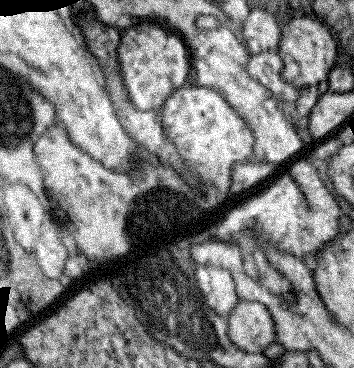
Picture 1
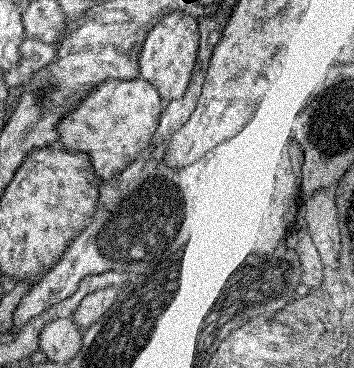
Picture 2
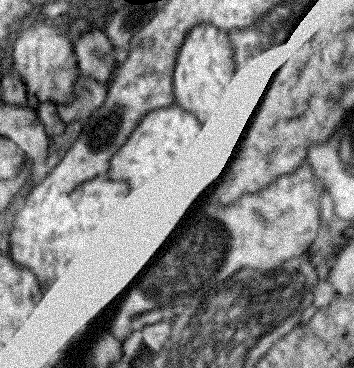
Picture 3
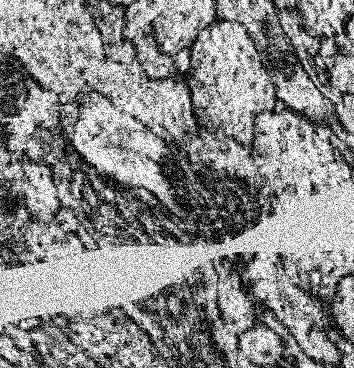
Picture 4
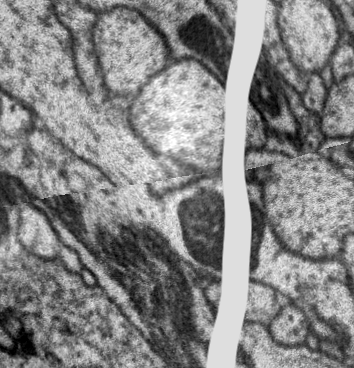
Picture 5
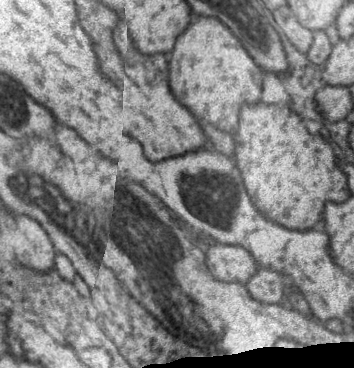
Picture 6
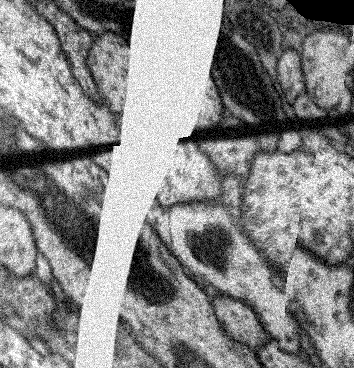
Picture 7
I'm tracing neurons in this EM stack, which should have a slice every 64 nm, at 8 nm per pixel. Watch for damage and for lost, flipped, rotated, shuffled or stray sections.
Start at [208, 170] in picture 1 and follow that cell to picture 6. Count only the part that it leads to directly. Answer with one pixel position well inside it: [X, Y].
[210, 70]

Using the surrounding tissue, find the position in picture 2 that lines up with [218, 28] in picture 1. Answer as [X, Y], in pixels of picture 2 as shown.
[102, 22]

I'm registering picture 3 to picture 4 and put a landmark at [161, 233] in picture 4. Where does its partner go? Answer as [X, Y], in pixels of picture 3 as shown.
[233, 301]

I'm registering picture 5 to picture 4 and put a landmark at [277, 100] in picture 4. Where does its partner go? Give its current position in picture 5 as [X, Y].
[266, 139]

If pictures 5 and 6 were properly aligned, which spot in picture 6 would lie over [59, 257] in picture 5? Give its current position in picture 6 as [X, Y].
[52, 261]

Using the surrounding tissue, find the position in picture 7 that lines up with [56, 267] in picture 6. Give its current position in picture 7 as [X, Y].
[33, 262]

